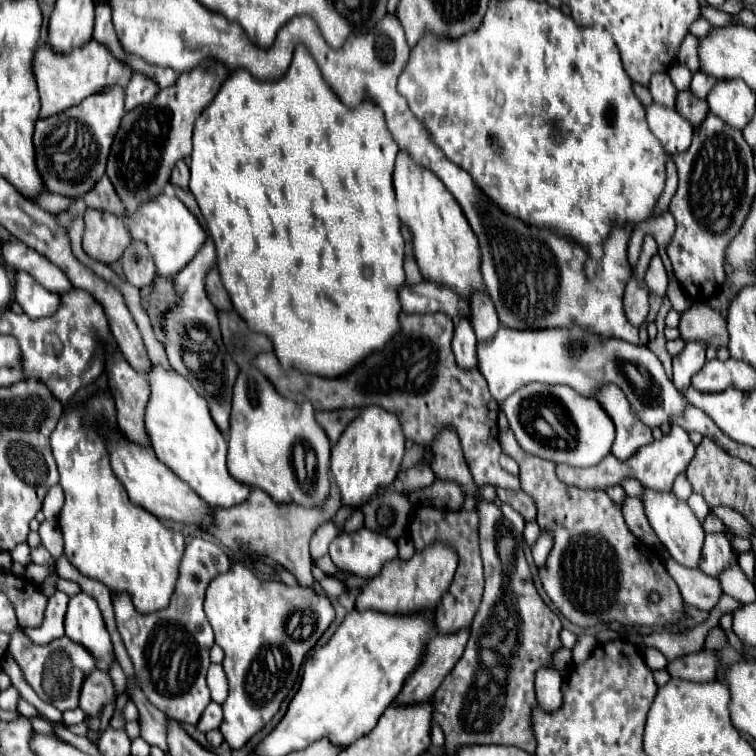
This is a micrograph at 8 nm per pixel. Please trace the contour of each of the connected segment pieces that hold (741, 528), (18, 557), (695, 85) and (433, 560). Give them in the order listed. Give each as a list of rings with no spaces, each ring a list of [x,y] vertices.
[[[720,506],[710,510],[716,518],[720,518],[722,522],[734,532],[736,535],[743,538],[750,538],[752,532],[755,530],[753,526],[738,512],[732,510],[731,508]]]
[[[28,544],[16,546],[16,550],[12,550],[10,556],[14,558],[14,562],[20,562],[20,564],[28,566],[28,564],[30,564],[30,548],[28,548]]]
[[[696,72],[694,78],[692,78],[692,84],[690,84],[690,92],[696,96],[696,98],[706,98],[708,92],[712,90],[712,86],[716,84],[716,78],[712,76],[706,76],[704,72]]]
[[[432,542],[422,552],[416,552],[410,560],[394,558],[380,570],[378,576],[374,576],[360,592],[356,600],[358,610],[378,610],[386,614],[410,614],[420,610],[436,608],[440,598],[446,594],[454,572],[458,566],[458,556],[452,546],[446,546],[442,542]]]

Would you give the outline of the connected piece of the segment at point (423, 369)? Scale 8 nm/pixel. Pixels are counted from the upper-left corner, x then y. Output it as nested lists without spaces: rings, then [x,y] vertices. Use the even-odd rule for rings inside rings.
[[[400,314],[400,326],[402,330],[386,344],[382,352],[372,354],[362,364],[358,364],[352,372],[348,372],[342,378],[318,378],[310,374],[300,374],[296,370],[290,370],[288,376],[280,368],[278,358],[272,352],[264,352],[256,356],[256,362],[252,366],[260,370],[276,388],[276,392],[296,404],[310,402],[314,410],[340,410],[340,408],[364,408],[364,406],[380,406],[392,414],[398,416],[402,424],[402,432],[406,438],[414,440],[416,444],[428,446],[436,434],[444,426],[452,426],[458,432],[458,438],[464,448],[464,458],[470,468],[470,474],[476,482],[476,486],[494,484],[508,490],[520,490],[518,476],[508,474],[498,464],[498,404],[490,396],[488,386],[484,382],[484,376],[478,370],[462,370],[454,362],[454,354],[450,348],[452,334],[454,334],[454,322],[448,318],[448,314]]]

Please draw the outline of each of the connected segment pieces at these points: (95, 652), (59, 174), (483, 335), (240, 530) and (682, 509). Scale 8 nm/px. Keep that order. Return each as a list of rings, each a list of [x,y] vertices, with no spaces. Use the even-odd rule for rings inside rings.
[[[78,592],[70,598],[64,626],[66,636],[72,638],[72,642],[80,642],[96,658],[96,668],[110,672],[116,656],[100,608],[92,596]]]
[[[108,86],[100,94],[84,98],[78,106],[68,108],[56,116],[36,122],[34,146],[36,146],[36,164],[42,174],[46,188],[62,196],[84,196],[106,172],[106,160],[114,134],[124,116],[124,88]]]
[[[478,290],[470,296],[470,306],[472,306],[472,326],[478,336],[478,342],[490,340],[500,326],[492,300],[482,290]]]
[[[332,482],[332,492],[320,508],[304,508],[304,506],[280,506],[264,490],[252,488],[250,496],[232,508],[212,508],[212,522],[202,526],[210,536],[220,540],[230,550],[242,550],[254,556],[266,556],[278,564],[282,564],[302,588],[314,588],[314,576],[310,572],[312,558],[308,552],[308,542],[314,530],[322,524],[332,520],[336,510],[340,508],[340,494],[336,484]]]
[[[646,486],[642,488],[642,506],[652,530],[658,534],[660,542],[670,552],[670,556],[682,566],[698,568],[698,560],[700,560],[702,544],[704,544],[704,530],[700,520],[690,510],[690,506],[684,500],[676,498],[674,492],[658,492]]]

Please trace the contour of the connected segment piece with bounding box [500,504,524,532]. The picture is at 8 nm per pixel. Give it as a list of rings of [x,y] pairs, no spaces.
[[[502,504],[502,506],[500,506],[500,510],[502,510],[502,514],[504,514],[512,524],[514,524],[514,528],[516,528],[518,532],[522,532],[522,530],[524,530],[524,518],[522,518],[522,516],[512,508],[512,506]]]

